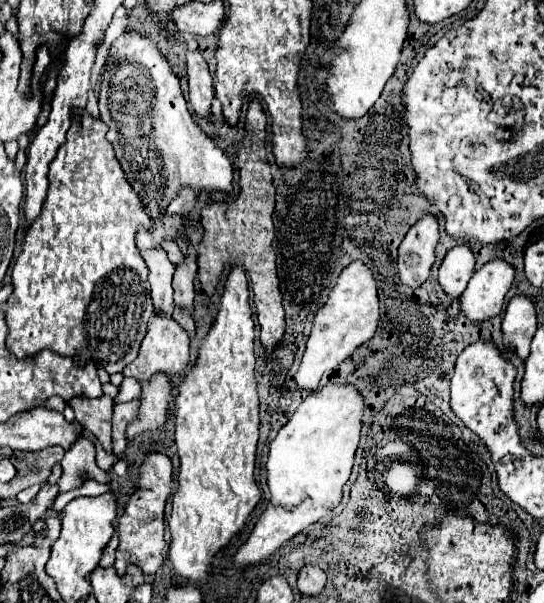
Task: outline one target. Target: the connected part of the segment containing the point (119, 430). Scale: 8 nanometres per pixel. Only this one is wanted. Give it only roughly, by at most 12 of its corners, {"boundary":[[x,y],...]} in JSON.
{"boundary":[[139,399],[113,411],[113,453],[127,447],[127,423],[137,417]]}

